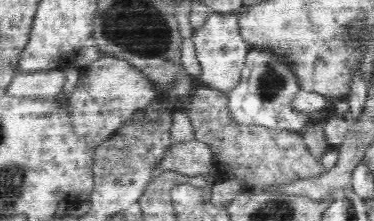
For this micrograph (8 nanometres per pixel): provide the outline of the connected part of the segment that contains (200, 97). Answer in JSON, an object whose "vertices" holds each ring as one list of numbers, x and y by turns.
{"vertices":[[200,85,182,101,182,108,191,119,195,139,211,147,213,166,219,180,231,179,244,189,286,185,295,179,313,178,327,170,311,155,300,133,259,125,236,124,228,109,227,93]]}

